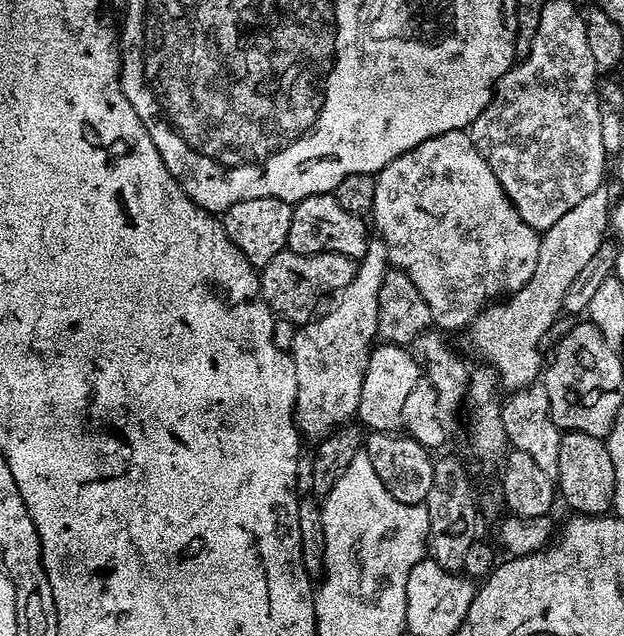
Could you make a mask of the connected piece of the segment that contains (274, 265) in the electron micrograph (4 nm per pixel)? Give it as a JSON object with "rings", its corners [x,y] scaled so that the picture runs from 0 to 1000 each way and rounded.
{"rings":[[[457,390],[450,398],[418,418],[420,469],[433,483],[433,491],[473,514],[482,514],[498,503],[503,484],[514,476],[516,467],[540,462],[542,456],[558,451],[574,425],[574,410],[558,401],[537,398],[502,398],[481,401]]]}

